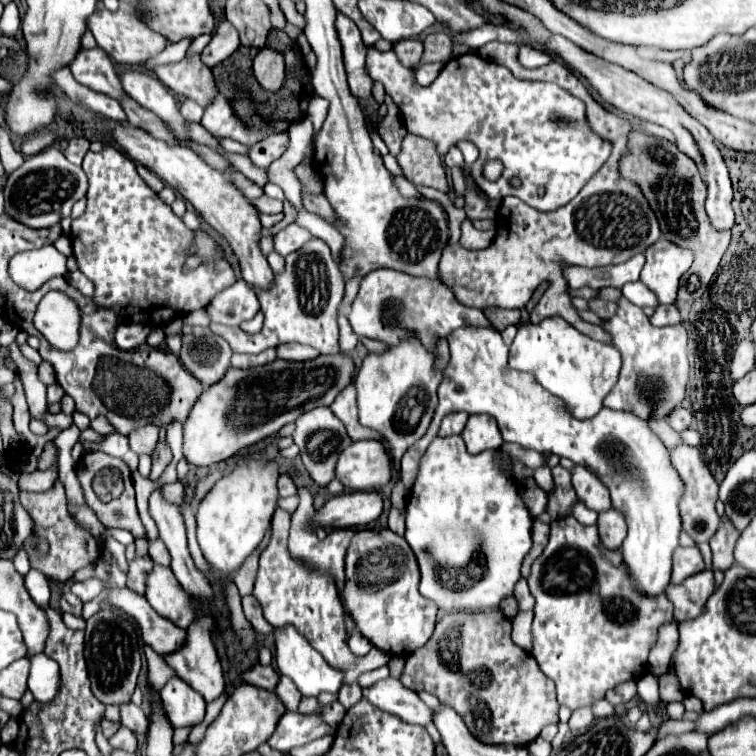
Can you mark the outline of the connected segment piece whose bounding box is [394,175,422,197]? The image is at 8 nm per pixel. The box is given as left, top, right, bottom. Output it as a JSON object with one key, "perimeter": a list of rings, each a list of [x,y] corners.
{"perimeter":[[[400,175],[394,177],[394,187],[398,187],[398,191],[400,191],[404,197],[422,197],[422,193],[420,193],[408,179],[404,179],[404,177],[400,177]]]}

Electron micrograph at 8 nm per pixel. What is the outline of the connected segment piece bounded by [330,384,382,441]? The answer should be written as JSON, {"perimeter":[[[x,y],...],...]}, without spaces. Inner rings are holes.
{"perimeter":[[[353,384],[348,385],[340,393],[340,397],[336,397],[336,401],[330,405],[330,409],[344,423],[344,427],[346,427],[348,435],[352,437],[352,441],[360,441],[360,439],[378,439],[378,441],[382,441],[380,433],[360,425],[358,405],[356,405],[356,389],[354,389]]]}

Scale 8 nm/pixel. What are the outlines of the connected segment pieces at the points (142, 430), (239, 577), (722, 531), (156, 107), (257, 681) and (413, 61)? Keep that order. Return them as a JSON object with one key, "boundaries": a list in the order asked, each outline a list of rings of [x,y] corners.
{"boundaries":[[[[144,425],[144,427],[138,427],[134,429],[132,433],[128,433],[128,439],[130,439],[130,449],[134,453],[144,453],[144,455],[150,455],[156,447],[156,441],[158,441],[158,435],[160,435],[160,429],[156,429],[156,425]]],[[[270,531],[266,533],[266,537],[264,537],[260,549],[256,549],[256,553],[252,553],[252,555],[244,561],[244,565],[240,567],[240,571],[238,571],[236,577],[234,577],[234,583],[236,583],[238,591],[240,591],[240,595],[250,595],[250,593],[252,593],[252,581],[254,581],[254,577],[256,577],[258,557],[260,557],[264,545],[268,545],[268,537],[270,537]]],[[[724,515],[716,535],[710,539],[710,547],[714,553],[714,569],[726,571],[734,563],[734,545],[740,537],[740,531],[732,525],[732,521]]],[[[124,71],[120,75],[124,91],[138,101],[142,107],[150,109],[152,113],[156,113],[164,123],[168,123],[174,133],[180,139],[188,139],[186,137],[186,119],[180,115],[174,97],[170,95],[170,91],[164,87],[164,83],[160,83],[158,77],[154,77],[152,73],[146,71]]],[[[256,663],[252,669],[248,669],[246,673],[242,673],[242,679],[244,679],[246,683],[256,685],[256,687],[274,691],[274,689],[276,689],[276,683],[278,683],[278,679],[280,679],[280,675],[274,671],[274,667],[264,667],[264,665]]],[[[420,37],[398,41],[394,45],[394,51],[396,51],[402,65],[416,67],[420,63],[420,59],[422,59],[422,53],[424,53],[424,41]]]]}

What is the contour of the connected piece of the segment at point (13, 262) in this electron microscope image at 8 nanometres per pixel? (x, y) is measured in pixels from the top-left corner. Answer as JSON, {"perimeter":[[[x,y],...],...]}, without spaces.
{"perimeter":[[[54,245],[22,251],[10,259],[8,273],[12,281],[22,289],[36,291],[52,277],[68,273],[66,257],[60,251],[56,251]]]}

